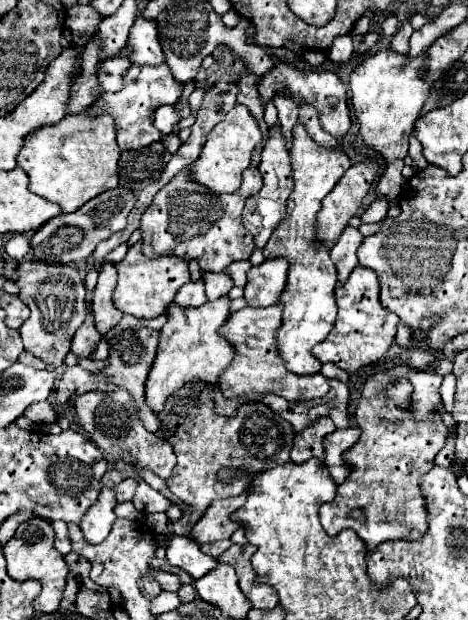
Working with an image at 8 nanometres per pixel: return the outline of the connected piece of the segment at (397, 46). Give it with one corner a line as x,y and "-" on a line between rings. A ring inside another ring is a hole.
411,16
403,20
403,24
399,26
397,34
391,38
391,48
399,54
405,54
407,48
409,48
409,38
413,34
413,26
411,26

